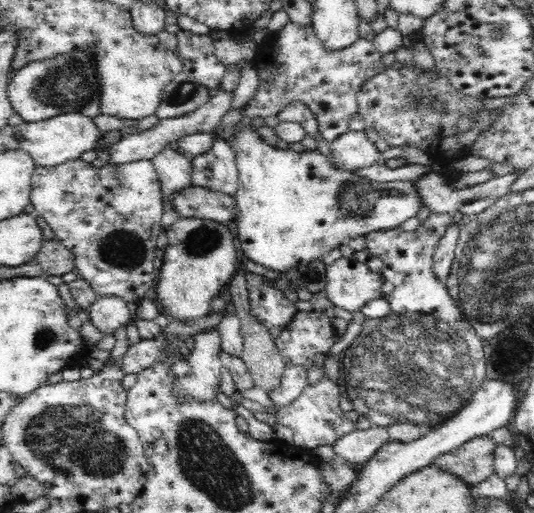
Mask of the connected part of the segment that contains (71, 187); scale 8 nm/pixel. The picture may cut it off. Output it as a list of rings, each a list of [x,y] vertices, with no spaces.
[[[81,159],[52,168],[38,166],[31,178],[30,202],[34,206],[32,214],[42,216],[52,228],[54,238],[74,254],[78,278],[84,279],[98,296],[117,296],[134,307],[140,299],[152,294],[156,283],[157,238],[162,231],[163,198],[159,176],[150,159],[100,168]]]

